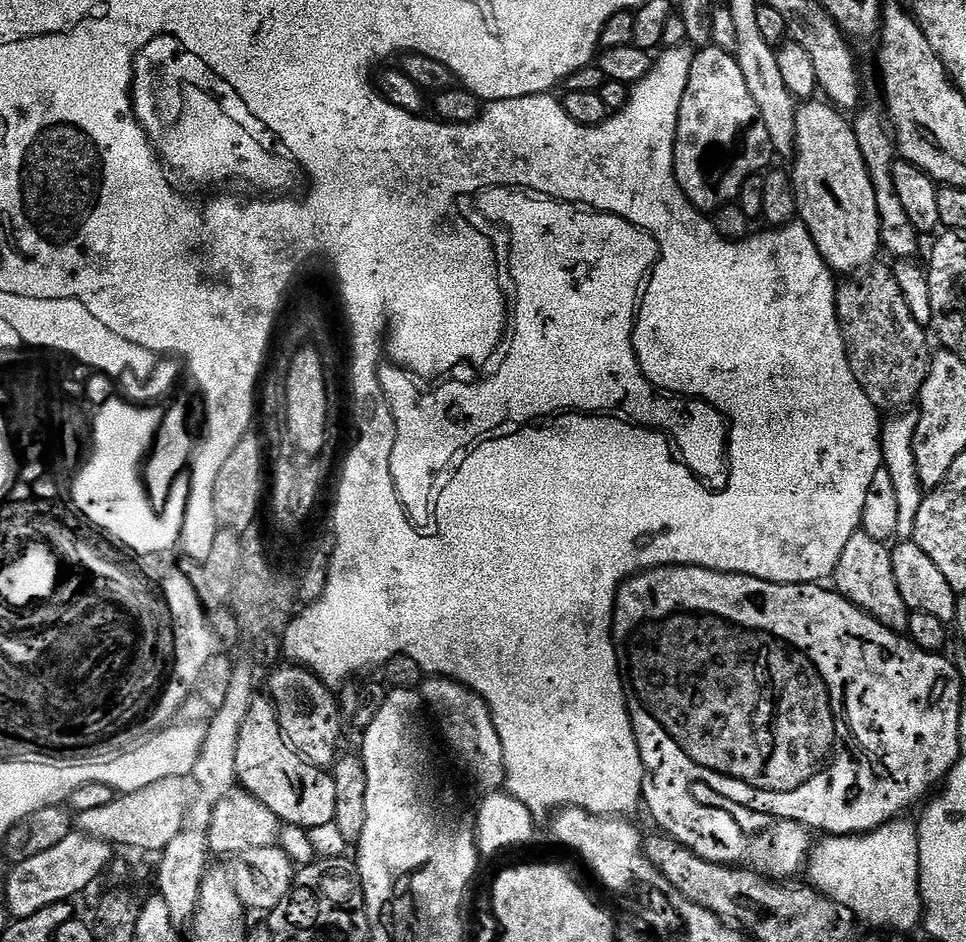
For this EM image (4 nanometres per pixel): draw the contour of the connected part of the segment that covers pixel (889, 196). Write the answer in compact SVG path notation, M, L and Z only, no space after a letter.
M879 103L868 104L855 113L852 129L858 138L858 150L862 150L862 162L866 162L866 174L870 178L870 186L874 186L874 202L878 206L878 222L880 223L880 242L883 251L889 252L892 258L902 260L913 259L920 248L921 233L917 232L914 222L906 215L906 209L898 198L898 190L894 190L893 166L898 159L898 149L893 133L890 131L886 112Z

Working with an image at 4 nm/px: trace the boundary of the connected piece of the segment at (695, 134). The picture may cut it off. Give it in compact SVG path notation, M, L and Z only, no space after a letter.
M715 46L701 47L690 66L690 82L678 110L674 170L682 194L697 211L715 214L722 206L737 203L742 182L763 173L773 156L766 122L758 114L735 55Z

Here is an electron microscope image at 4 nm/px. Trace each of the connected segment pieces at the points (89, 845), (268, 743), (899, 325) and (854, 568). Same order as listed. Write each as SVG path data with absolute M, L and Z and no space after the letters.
M76 830L62 838L62 842L51 850L28 857L26 862L15 865L8 876L6 907L9 913L16 918L38 914L38 910L54 906L54 902L76 898L79 892L86 891L103 874L108 863L113 863L112 852L113 845Z
M256 698L238 736L236 778L239 787L262 801L284 824L305 830L324 828L334 821L336 795L331 775L316 768L292 749L280 728L271 699Z
M876 267L863 269L837 287L836 317L858 386L881 413L896 414L917 403L922 382L926 382L930 347L925 325L914 322L891 267Z
M864 531L854 534L850 542L846 542L846 550L842 550L842 558L838 558L838 566L834 573L835 591L861 608L867 616L872 616L882 626L892 632L907 633L910 610L906 602L902 602L902 594L898 590L898 582L894 582L894 566L889 545L882 540L870 538Z

